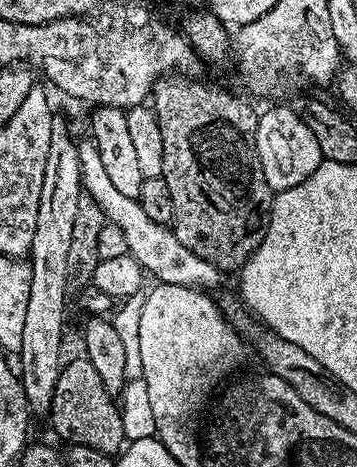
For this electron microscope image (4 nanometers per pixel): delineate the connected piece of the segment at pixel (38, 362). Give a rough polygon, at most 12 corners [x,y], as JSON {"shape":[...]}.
{"shape":[[54,115],[19,377],[46,415],[63,365],[81,156]]}

